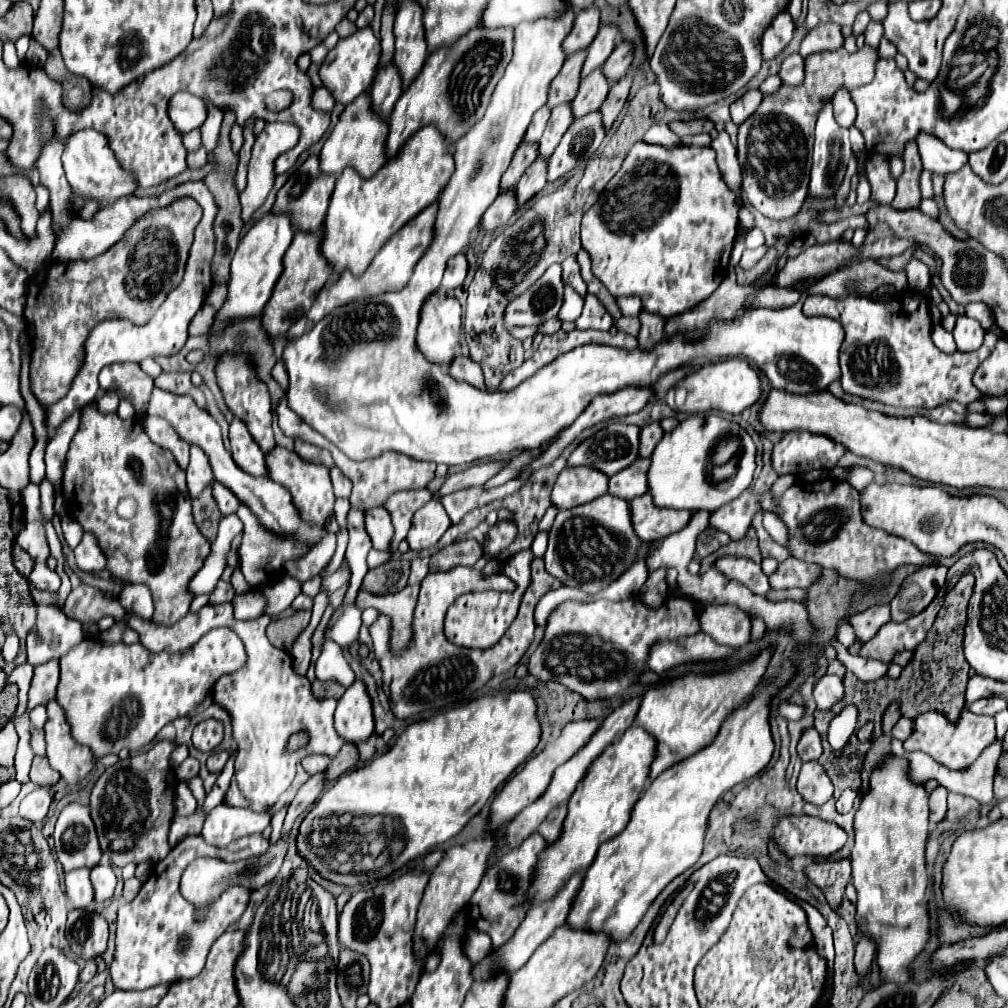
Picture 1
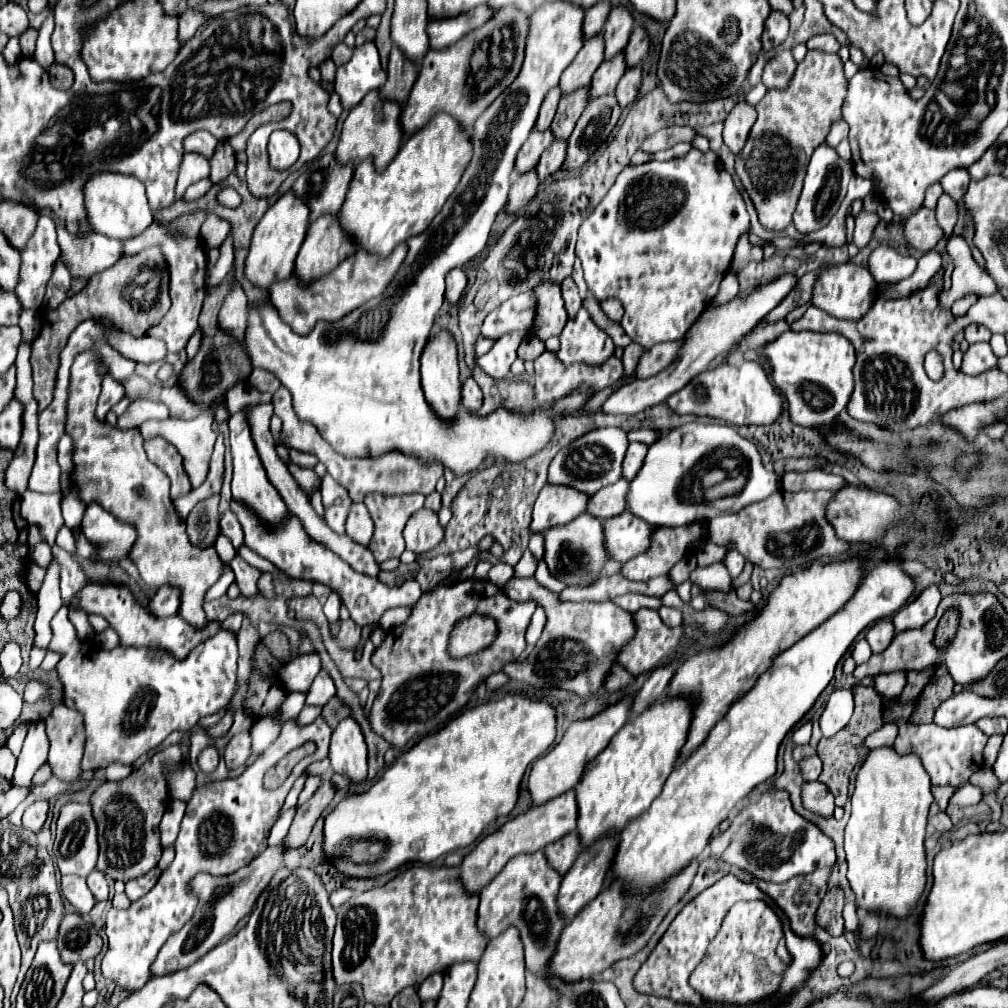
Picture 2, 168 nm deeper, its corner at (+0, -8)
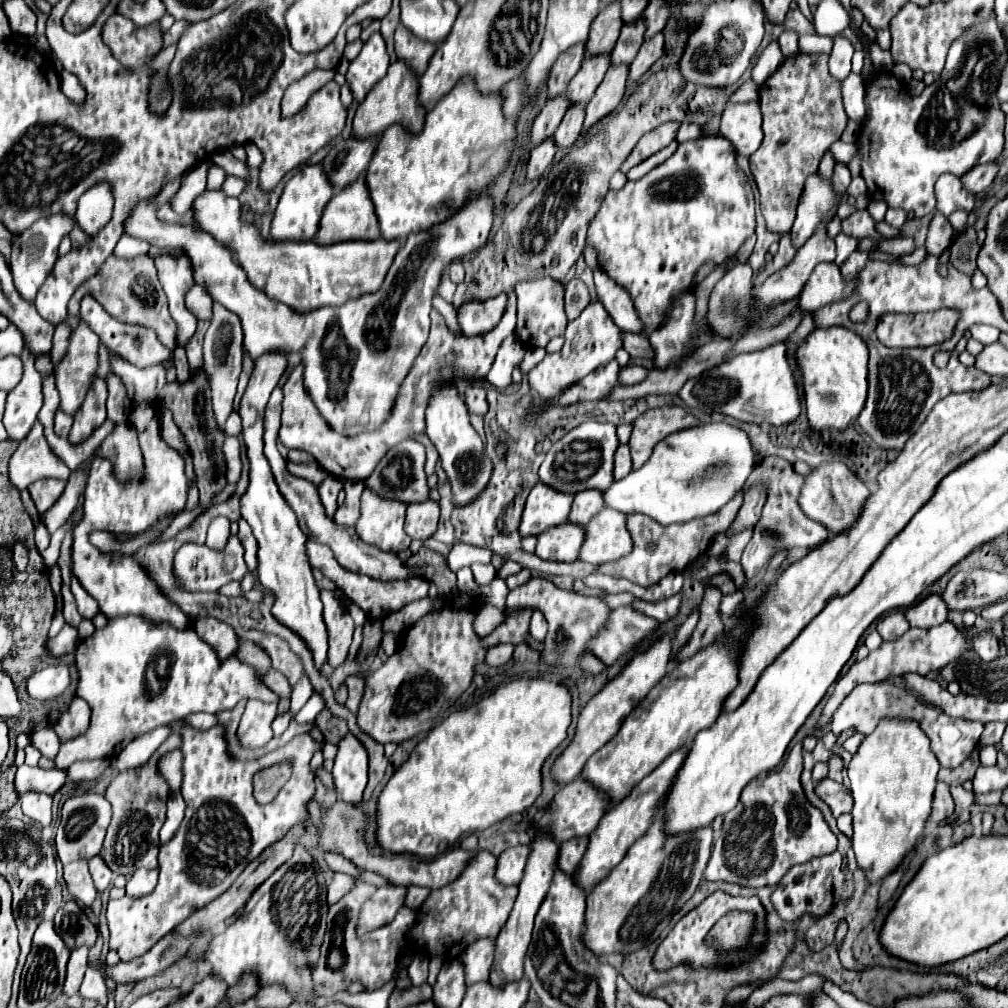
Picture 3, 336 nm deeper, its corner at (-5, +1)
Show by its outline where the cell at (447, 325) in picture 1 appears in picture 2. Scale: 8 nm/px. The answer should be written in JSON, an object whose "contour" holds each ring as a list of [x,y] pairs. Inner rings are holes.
{"contour":[[[439,331],[435,337],[431,337],[421,355],[421,387],[429,407],[433,407],[433,411],[445,421],[453,419],[461,405],[461,381],[457,367],[457,345],[447,331]]]}

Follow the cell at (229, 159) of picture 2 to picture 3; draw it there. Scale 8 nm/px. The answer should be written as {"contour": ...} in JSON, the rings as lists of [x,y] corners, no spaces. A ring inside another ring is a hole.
{"contour":[[[226,176],[224,184],[222,184],[222,190],[228,194],[228,196],[238,196],[244,188],[244,180],[242,178],[236,178],[236,176]]]}

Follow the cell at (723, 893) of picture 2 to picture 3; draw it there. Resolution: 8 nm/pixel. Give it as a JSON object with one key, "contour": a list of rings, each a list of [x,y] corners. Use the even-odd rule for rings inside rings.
{"contour":[[[716,890],[714,894],[710,894],[702,904],[698,904],[692,912],[688,912],[686,916],[680,918],[680,922],[672,928],[672,932],[660,942],[654,958],[652,958],[652,966],[656,970],[668,970],[668,968],[676,968],[676,966],[690,966],[690,968],[708,968],[714,964],[714,954],[710,954],[710,950],[706,950],[704,938],[710,932],[710,928],[730,910],[754,910],[760,912],[764,906],[760,902],[758,896],[730,896],[722,890]]]}

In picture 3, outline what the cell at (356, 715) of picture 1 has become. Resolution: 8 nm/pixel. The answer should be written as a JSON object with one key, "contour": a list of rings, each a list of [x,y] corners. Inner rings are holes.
{"contour":[[[350,732],[338,742],[332,774],[336,792],[344,802],[356,804],[362,800],[362,792],[368,782],[368,752],[364,744]]]}

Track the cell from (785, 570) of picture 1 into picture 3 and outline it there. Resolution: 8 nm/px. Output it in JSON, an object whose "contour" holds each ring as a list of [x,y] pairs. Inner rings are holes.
{"contour":[[[737,590],[732,594],[724,595],[720,604],[720,612],[722,613],[722,616],[732,616],[743,600],[744,595],[741,590]]]}

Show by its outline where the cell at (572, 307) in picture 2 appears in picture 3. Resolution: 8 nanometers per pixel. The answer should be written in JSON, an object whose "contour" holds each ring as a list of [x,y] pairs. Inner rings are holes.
{"contour":[[[572,278],[568,284],[566,284],[566,314],[568,314],[568,320],[574,320],[590,302],[590,294],[588,294],[588,288],[584,286],[582,280],[578,278]]]}

